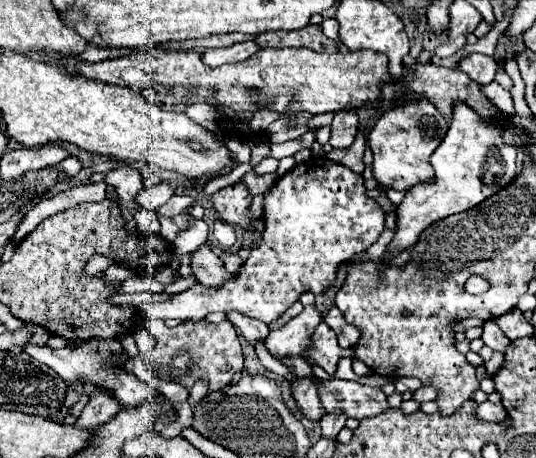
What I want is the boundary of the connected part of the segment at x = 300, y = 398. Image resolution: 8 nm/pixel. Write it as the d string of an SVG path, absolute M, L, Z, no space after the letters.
M311 376L293 378L291 390L293 390L293 400L301 410L301 414L311 422L321 422L327 410L323 410L323 404L319 402L319 382Z

